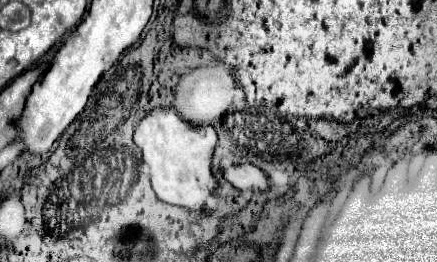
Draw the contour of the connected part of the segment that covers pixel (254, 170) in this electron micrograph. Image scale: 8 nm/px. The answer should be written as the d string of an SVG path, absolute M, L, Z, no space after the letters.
M235 164L223 168L223 178L239 190L267 190L267 174L253 164Z

